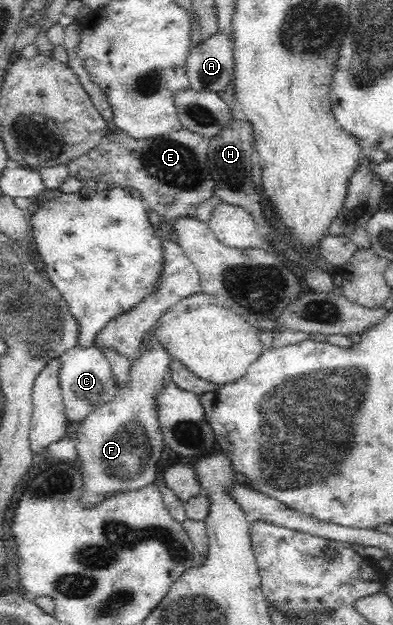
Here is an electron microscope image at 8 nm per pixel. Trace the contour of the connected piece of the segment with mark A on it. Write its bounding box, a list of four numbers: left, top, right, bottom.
[184,29,233,92]

